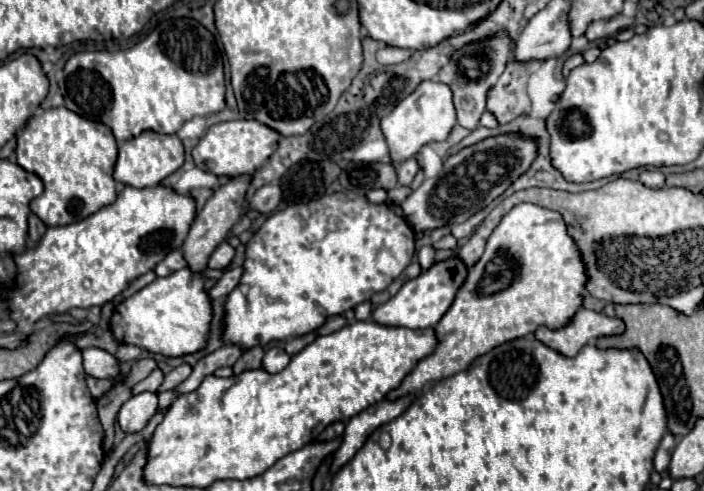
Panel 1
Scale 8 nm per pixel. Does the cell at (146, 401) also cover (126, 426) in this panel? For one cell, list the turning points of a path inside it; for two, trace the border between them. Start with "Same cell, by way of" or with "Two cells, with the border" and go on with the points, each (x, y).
Same cell, by way of (129, 427)

